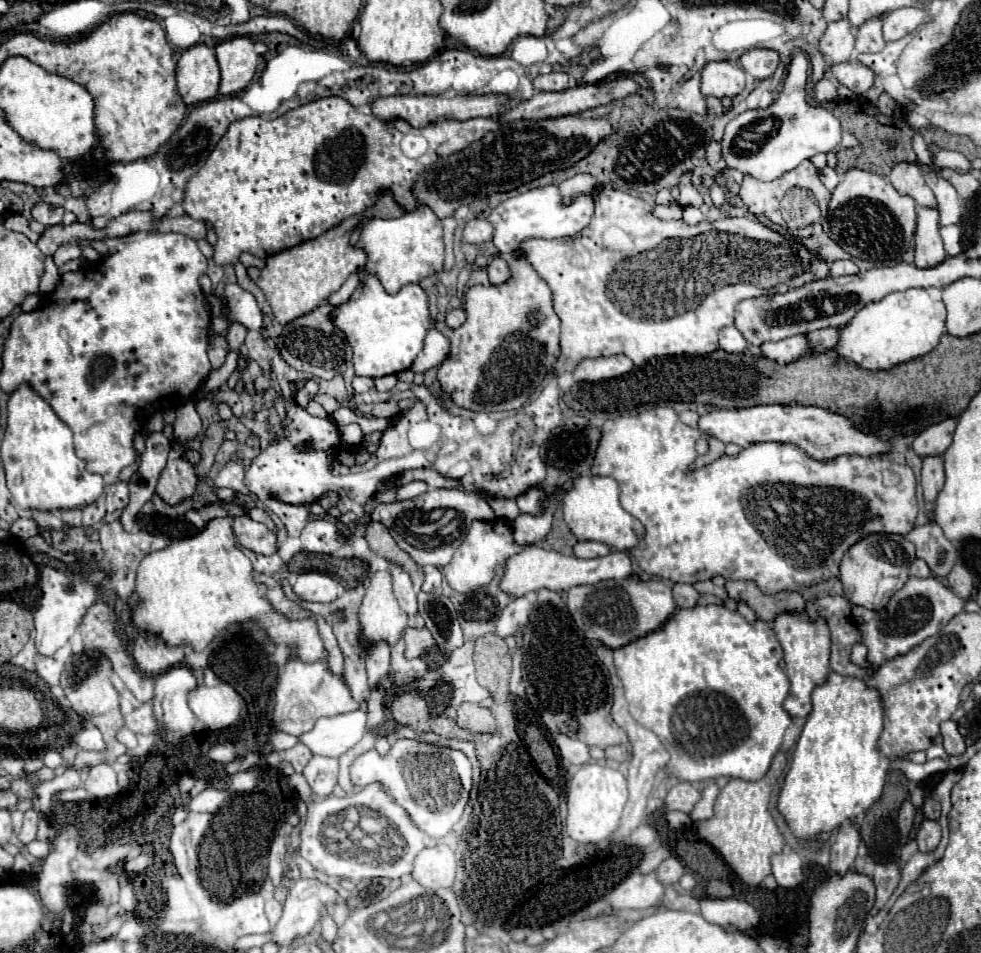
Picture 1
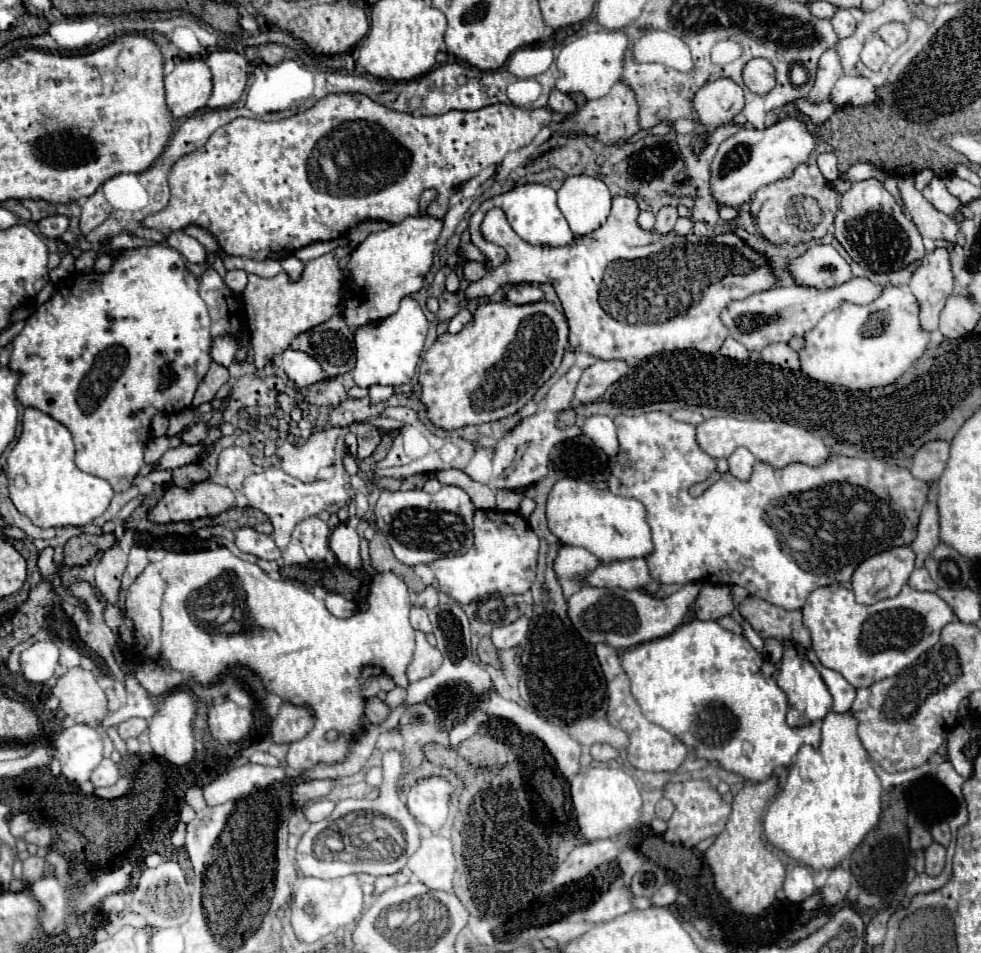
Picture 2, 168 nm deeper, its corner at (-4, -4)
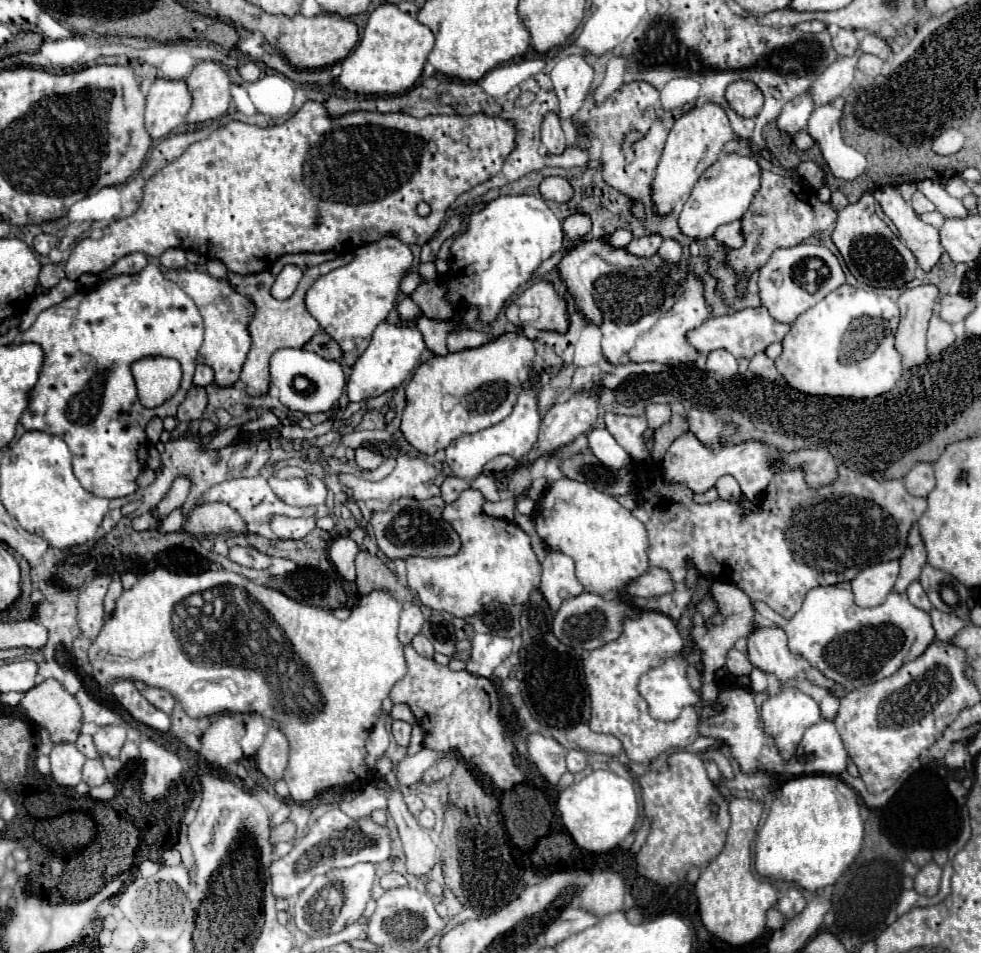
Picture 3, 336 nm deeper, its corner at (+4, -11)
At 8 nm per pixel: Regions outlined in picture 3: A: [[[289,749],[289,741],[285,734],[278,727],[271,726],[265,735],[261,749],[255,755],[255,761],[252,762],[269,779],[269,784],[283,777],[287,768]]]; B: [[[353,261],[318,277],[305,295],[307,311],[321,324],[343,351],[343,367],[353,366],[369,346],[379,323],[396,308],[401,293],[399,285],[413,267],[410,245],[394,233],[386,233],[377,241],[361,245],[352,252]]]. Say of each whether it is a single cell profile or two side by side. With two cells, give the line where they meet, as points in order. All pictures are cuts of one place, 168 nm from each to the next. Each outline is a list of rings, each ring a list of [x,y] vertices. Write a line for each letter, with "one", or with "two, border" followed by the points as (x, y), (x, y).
A: one
B: one

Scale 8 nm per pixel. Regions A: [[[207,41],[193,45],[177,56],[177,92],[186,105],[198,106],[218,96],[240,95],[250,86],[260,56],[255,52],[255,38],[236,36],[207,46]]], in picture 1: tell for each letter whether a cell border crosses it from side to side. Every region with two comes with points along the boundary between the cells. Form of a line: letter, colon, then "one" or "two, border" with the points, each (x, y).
A: two, border (213, 44), (220, 70), (219, 95)

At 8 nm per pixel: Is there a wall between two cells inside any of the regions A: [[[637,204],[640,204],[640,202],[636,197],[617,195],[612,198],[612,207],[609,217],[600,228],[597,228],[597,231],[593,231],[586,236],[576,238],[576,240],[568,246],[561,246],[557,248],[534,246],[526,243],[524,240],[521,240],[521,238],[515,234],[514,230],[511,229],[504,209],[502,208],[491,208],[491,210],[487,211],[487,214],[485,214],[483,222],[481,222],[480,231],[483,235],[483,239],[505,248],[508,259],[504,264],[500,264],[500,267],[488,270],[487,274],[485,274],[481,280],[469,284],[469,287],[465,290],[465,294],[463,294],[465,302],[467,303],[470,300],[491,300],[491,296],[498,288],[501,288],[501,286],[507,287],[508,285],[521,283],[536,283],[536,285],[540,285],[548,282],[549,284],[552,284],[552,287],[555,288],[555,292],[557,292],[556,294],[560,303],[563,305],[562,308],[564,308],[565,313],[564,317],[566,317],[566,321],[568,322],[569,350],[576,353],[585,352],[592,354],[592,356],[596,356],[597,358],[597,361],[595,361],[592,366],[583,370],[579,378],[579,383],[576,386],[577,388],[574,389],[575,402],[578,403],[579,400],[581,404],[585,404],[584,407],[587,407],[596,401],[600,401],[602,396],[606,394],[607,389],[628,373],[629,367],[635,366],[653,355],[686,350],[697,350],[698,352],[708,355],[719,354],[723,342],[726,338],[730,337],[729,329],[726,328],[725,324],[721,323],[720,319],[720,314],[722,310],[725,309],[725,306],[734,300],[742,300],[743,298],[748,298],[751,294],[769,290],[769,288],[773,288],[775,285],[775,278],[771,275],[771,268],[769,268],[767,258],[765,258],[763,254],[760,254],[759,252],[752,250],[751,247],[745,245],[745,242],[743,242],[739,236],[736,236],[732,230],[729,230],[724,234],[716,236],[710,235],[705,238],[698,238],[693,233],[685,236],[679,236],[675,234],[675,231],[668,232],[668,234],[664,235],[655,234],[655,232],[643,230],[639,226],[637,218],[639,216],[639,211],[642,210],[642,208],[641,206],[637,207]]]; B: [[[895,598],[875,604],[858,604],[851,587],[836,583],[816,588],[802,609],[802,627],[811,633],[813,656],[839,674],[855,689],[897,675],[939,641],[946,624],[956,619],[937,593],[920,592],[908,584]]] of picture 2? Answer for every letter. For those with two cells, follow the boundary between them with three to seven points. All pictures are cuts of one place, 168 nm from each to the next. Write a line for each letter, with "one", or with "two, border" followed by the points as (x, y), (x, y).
A: two, border (597, 359), (622, 359), (629, 366)
B: one

